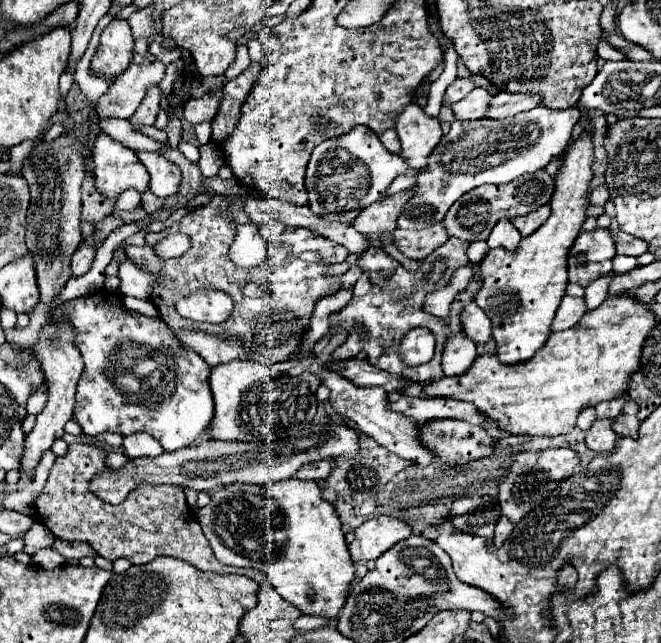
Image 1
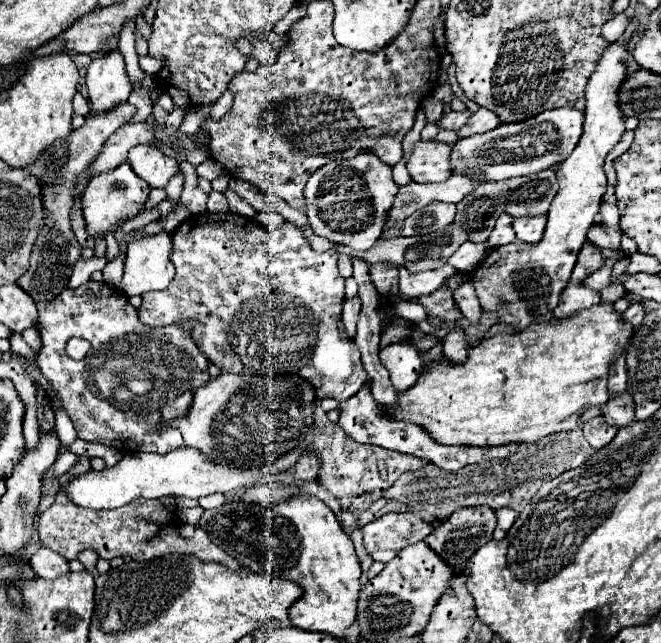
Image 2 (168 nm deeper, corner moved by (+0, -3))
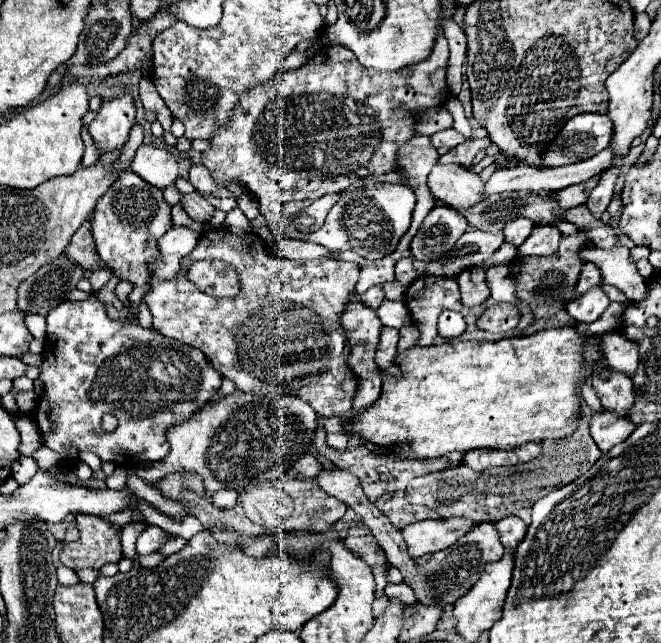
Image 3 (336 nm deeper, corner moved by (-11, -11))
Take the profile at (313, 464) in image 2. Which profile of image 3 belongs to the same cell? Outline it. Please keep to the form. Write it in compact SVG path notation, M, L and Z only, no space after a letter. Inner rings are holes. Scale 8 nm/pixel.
M305 454L305 456L295 464L295 468L297 468L297 472L299 472L303 478L309 478L309 480L315 480L315 478L321 474L321 470L323 470L321 462L319 462L315 456L311 456L311 454Z

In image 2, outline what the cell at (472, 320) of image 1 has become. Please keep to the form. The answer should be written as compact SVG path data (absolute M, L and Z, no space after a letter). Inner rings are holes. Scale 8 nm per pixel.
M464 280L464 284L460 288L456 288L454 292L454 300L458 304L458 308L462 310L462 314L470 320L470 322L478 322L482 316L482 308L476 300L476 292L472 288L472 280Z

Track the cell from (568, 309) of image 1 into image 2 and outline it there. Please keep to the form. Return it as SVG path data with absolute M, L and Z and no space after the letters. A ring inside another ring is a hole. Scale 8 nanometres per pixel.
M570 282L562 292L558 306L554 308L554 316L558 320L562 320L562 318L566 318L578 310L590 308L594 304L600 304L600 294L596 290L590 290L584 284L572 284Z

